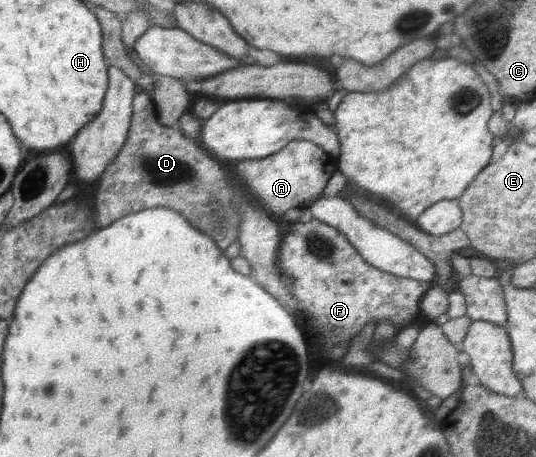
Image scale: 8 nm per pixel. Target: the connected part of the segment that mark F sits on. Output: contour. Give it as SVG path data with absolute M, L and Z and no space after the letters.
M312 217L295 220L280 245L278 271L285 279L293 279L292 293L301 301L329 359L343 357L351 339L371 321L390 321L398 330L414 322L423 294L434 287L431 282L399 277L365 263L343 232Z

